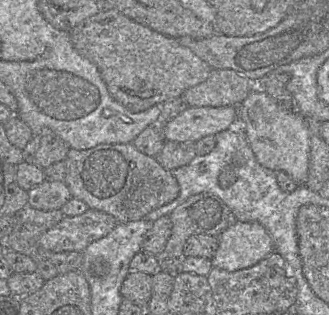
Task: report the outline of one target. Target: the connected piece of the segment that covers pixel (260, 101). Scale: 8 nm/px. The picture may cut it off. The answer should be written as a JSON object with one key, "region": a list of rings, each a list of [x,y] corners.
{"region":[[[257,86],[238,106],[238,113],[237,126],[245,134],[258,163],[274,172],[286,172],[299,186],[305,185],[310,164],[307,119],[299,112],[285,110]]]}

